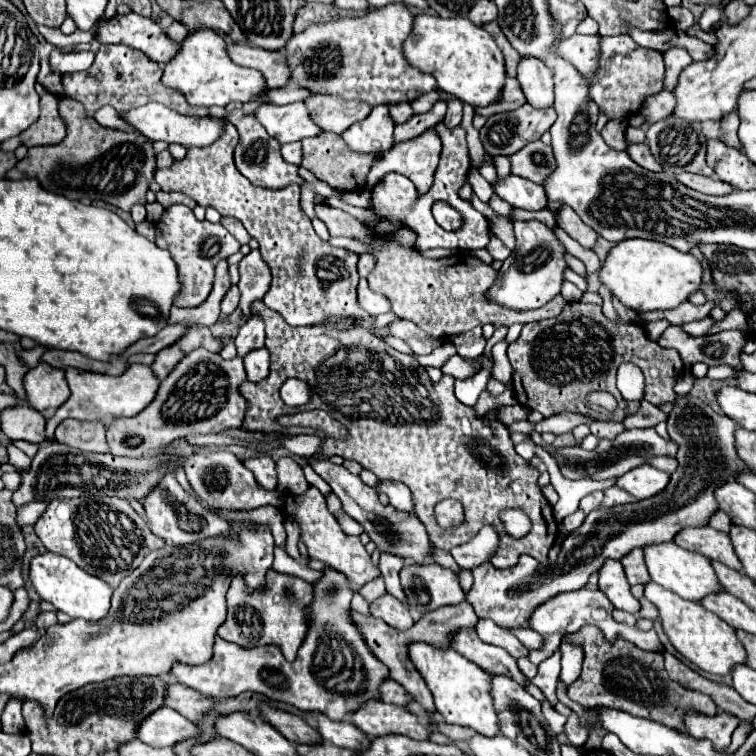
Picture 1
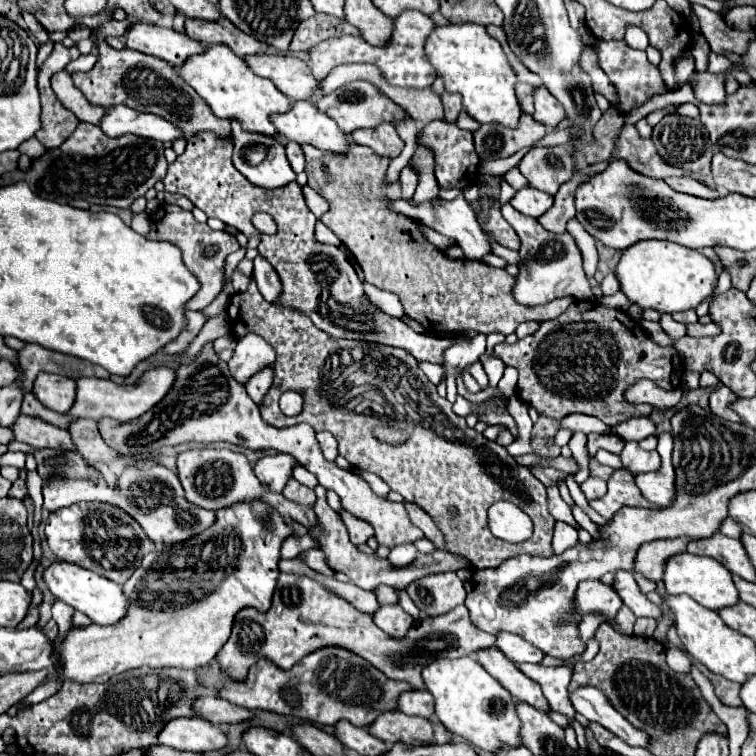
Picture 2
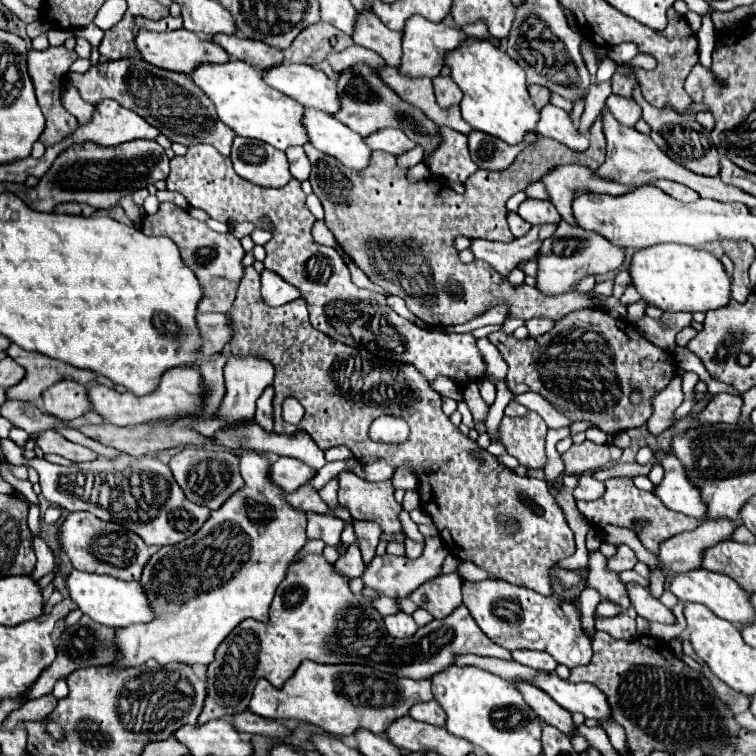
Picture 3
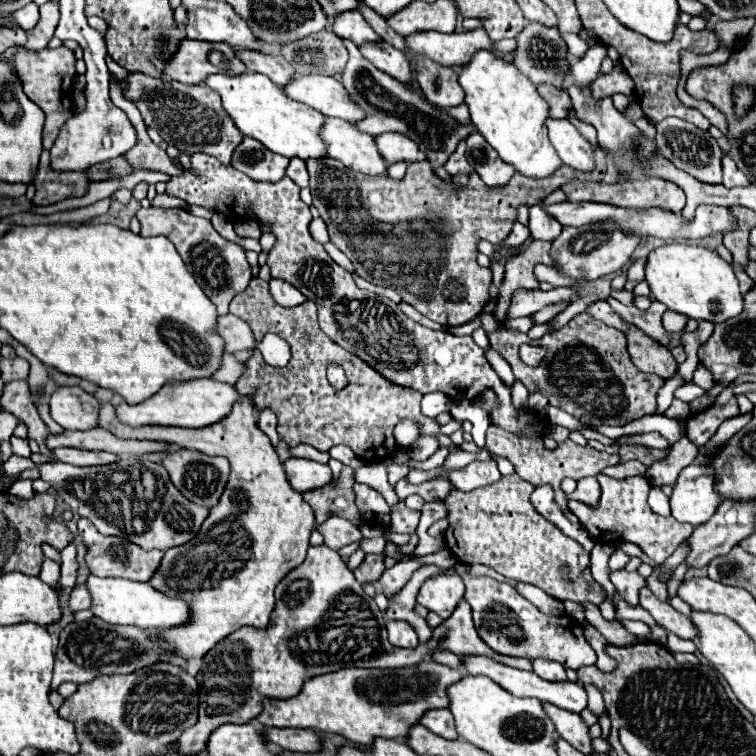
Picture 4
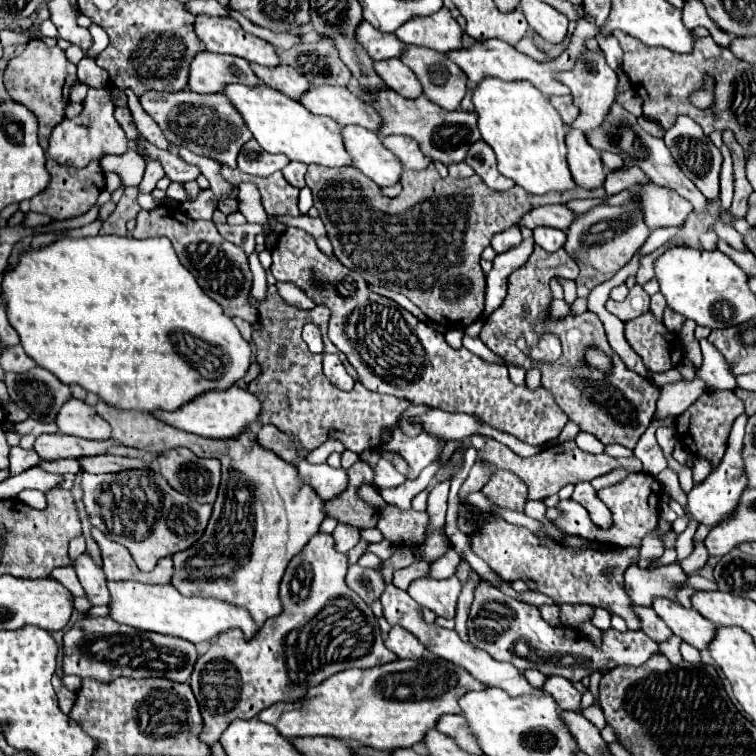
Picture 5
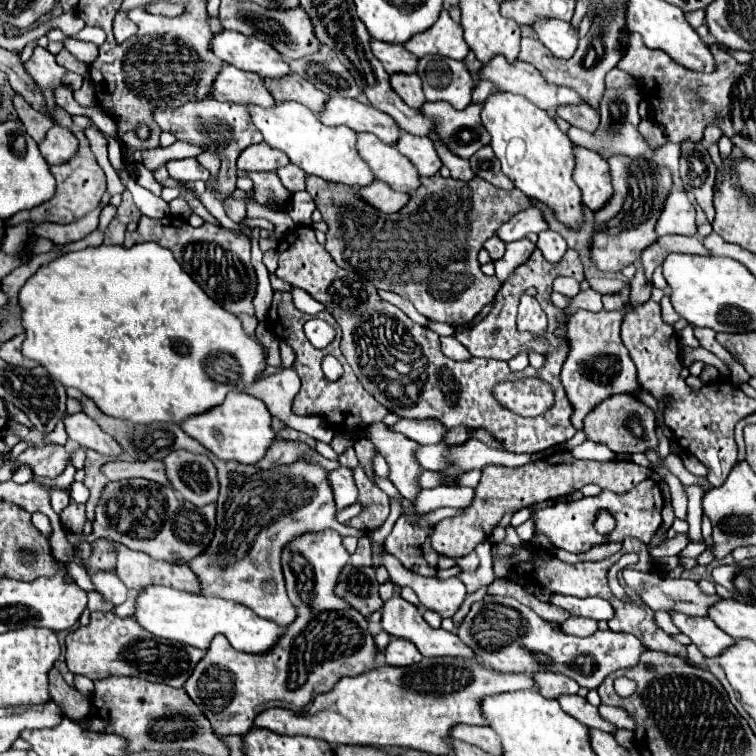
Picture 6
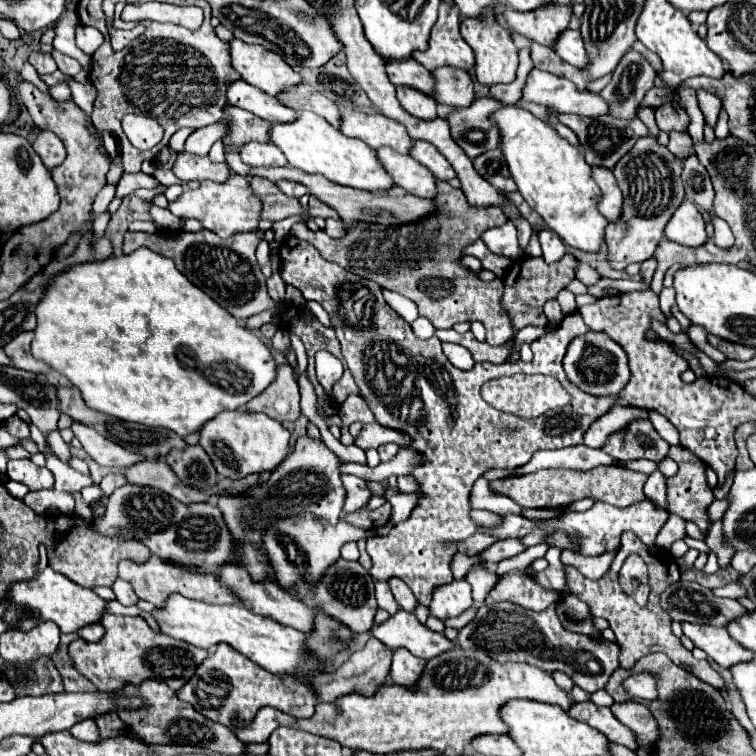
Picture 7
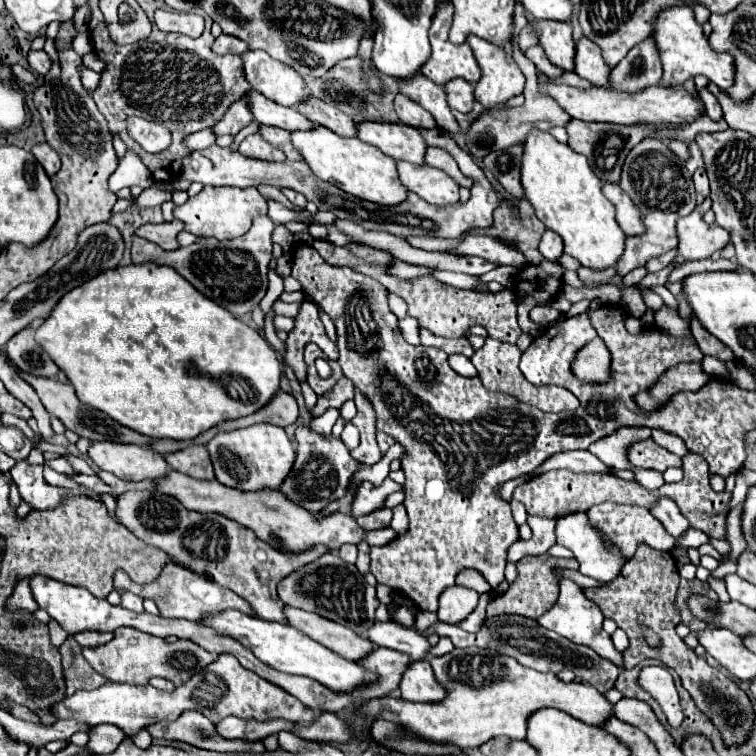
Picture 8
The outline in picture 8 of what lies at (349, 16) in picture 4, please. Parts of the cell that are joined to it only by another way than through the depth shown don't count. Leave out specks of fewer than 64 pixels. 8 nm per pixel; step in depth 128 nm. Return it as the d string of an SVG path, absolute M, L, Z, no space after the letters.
M424 74L406 82L398 80L398 86L404 96L418 102L424 110L428 110L434 116L438 128L446 130L448 134L456 134L460 130L446 102L446 92L442 88L436 88L436 84L432 84L432 80L428 80Z

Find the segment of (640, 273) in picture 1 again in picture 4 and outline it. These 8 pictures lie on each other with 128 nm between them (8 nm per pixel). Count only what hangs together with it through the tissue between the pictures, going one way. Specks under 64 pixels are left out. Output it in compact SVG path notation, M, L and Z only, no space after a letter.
M674 242L650 252L646 264L646 282L650 284L652 296L658 302L698 322L708 320L712 324L720 324L744 312L744 298L740 294L732 264L720 258L714 250L696 244Z

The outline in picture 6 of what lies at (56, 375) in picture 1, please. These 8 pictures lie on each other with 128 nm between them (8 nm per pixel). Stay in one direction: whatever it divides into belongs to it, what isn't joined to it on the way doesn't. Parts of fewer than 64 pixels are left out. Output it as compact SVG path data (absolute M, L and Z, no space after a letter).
M82 412L66 416L64 424L66 424L68 438L74 440L76 444L84 446L84 448L96 450L102 456L120 456L124 452L116 444L116 440L112 440L112 436L108 436L106 432L102 432L100 426L92 418L84 416Z

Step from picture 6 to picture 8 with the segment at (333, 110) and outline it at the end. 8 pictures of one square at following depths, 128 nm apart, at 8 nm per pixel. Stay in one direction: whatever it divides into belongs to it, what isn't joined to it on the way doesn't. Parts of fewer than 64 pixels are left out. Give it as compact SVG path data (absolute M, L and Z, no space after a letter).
M364 122L358 124L358 138L376 146L380 152L394 160L424 164L424 154L428 146L416 128L404 124Z

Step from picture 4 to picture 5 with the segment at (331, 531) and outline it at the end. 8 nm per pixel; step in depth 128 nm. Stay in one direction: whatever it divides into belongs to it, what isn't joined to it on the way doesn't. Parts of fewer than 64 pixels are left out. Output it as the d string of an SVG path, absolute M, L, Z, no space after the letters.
M338 524L336 530L332 532L334 540L336 540L336 550L346 554L350 548L354 548L360 540L360 530L358 528L352 528L348 524Z

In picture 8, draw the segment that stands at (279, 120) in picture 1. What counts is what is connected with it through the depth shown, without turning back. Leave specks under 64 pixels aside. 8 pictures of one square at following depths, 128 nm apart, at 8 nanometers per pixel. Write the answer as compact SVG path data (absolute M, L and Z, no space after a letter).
M396 162L400 182L430 204L458 202L458 184L442 170L430 166L414 166L410 162Z

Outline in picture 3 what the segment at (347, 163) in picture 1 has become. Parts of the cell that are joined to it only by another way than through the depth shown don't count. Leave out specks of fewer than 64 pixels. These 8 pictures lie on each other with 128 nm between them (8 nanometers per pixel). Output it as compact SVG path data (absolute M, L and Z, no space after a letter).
M596 118L596 122L590 128L590 148L576 156L574 152L568 152L562 144L556 144L556 140L548 138L538 138L530 142L514 160L514 164L508 168L508 172L484 172L478 170L466 180L466 192L456 194L452 188L446 184L440 184L434 178L422 180L422 182L410 182L408 180L408 170L400 168L394 160L394 156L388 156L386 152L374 152L372 154L372 164L364 172L354 172L348 170L346 166L338 164L336 158L318 152L312 144L304 146L304 152L312 164L312 174L310 174L310 184L318 200L322 202L324 214L326 214L326 226L334 234L336 242L340 248L354 260L354 264L380 288L386 292L404 298L406 306L410 312L414 312L420 320L424 320L430 326L454 326L454 324L464 324L476 316L480 316L490 304L508 304L510 316L512 318L552 318L560 320L566 314L582 308L600 308L600 302L594 298L584 298L584 296L544 296L538 288L532 286L518 286L512 288L508 280L500 280L496 272L492 272L490 266L468 266L460 262L458 250L454 246L456 236L472 236L472 238L486 238L486 240L502 240L502 242L512 242L514 236L508 230L508 210L506 202L512 194L522 192L528 188L528 184L538 182L542 176L546 176L552 168L562 166L562 164L582 164L588 166L590 170L598 170L604 164L606 156L606 144L604 144L604 132L602 132L602 120Z

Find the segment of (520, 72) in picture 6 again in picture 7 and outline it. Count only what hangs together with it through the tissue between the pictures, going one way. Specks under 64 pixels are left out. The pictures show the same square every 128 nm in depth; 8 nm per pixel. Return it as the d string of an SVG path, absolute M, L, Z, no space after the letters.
M534 68L524 86L524 100L554 106L558 112L598 118L610 114L610 104L600 96L586 90L578 90L570 80L556 78L550 72Z

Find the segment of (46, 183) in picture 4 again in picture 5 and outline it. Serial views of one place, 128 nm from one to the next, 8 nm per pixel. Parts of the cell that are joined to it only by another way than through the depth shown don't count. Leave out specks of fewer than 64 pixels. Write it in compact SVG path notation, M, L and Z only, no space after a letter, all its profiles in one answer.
M47 159L46 170L50 172L52 180L50 180L48 188L44 192L40 192L40 196L30 200L30 210L40 212L40 214L48 214L54 220L68 220L68 218L76 218L76 216L86 214L96 204L100 192L106 186L104 172L102 172L98 160L92 160L84 168L72 168L72 166L61 165L52 159Z

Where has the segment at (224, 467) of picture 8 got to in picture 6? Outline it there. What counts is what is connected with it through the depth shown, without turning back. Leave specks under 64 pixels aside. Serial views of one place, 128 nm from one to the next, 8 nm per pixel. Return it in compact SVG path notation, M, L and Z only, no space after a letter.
M232 392L224 404L212 408L212 412L204 412L204 416L194 416L192 420L184 420L180 428L198 440L208 452L224 462L240 462L240 464L258 464L268 448L274 444L278 434L272 430L272 416L266 404L246 392Z

